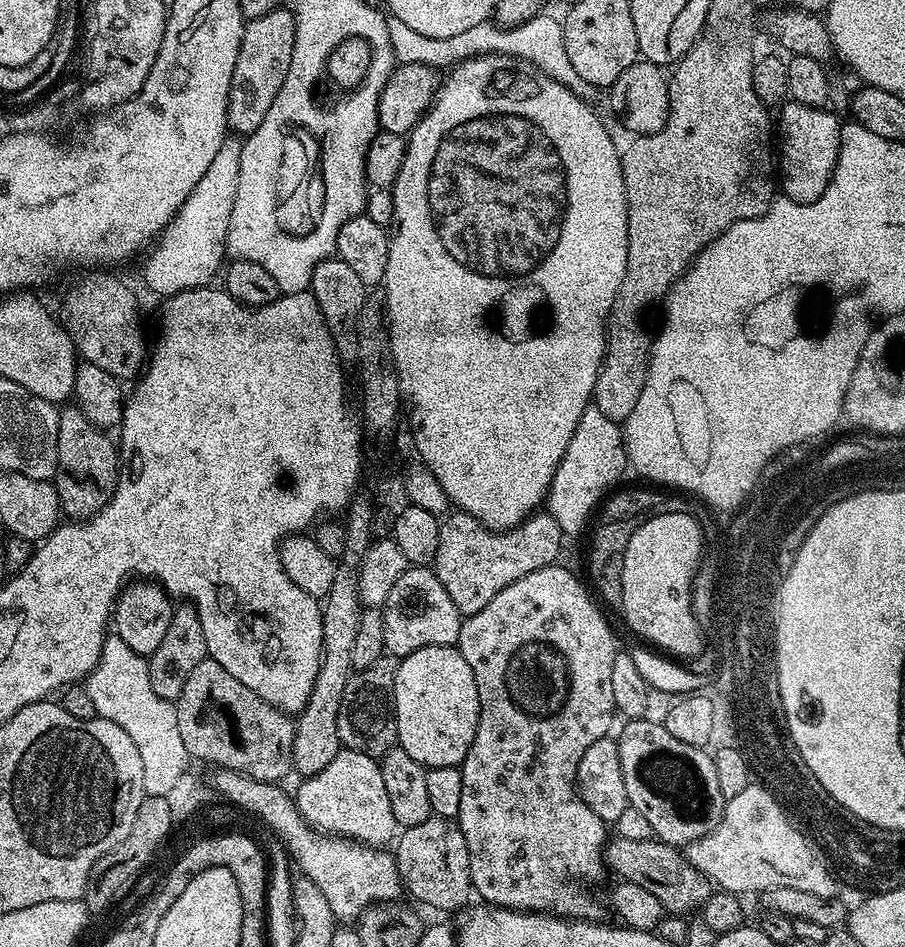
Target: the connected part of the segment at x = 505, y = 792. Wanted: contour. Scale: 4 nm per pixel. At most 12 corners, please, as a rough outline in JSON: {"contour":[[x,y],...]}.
{"contour":[[572,572],[460,626],[473,893],[599,921],[610,833],[574,787],[617,715]]}

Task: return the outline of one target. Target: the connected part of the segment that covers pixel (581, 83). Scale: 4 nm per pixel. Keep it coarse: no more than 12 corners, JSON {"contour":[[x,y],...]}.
{"contour":[[535,16],[430,38],[387,21],[396,64],[444,70],[489,54],[527,62],[580,100],[602,96],[574,70],[563,23]]}

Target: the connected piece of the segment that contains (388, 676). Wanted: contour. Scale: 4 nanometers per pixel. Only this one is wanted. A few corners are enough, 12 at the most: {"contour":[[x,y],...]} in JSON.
{"contour":[[385,654],[353,671],[338,710],[347,751],[397,747],[394,682]]}

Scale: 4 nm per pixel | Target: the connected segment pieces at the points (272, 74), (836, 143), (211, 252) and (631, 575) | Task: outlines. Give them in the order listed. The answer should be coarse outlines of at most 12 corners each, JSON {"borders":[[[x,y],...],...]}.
{"borders":[[[249,20],[230,78],[228,126],[247,138],[283,88],[296,20]],[[793,100],[778,120],[783,197],[809,205],[825,193],[842,124]],[[225,139],[144,264],[160,298],[225,263],[241,141]],[[649,515],[626,546],[619,607],[676,658],[706,648],[688,588],[688,515]]]}

